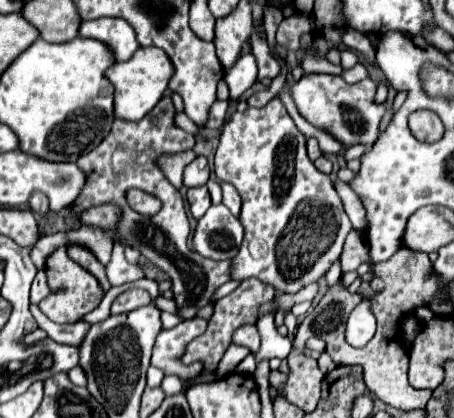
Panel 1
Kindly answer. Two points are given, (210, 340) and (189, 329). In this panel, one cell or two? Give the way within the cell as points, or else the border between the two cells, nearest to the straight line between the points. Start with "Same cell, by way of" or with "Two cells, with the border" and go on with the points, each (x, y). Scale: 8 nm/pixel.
Two cells, with the border (205, 371), (204, 365), (201, 365), (199, 361), (190, 365), (183, 365), (182, 357), (187, 345), (207, 330), (208, 321)

